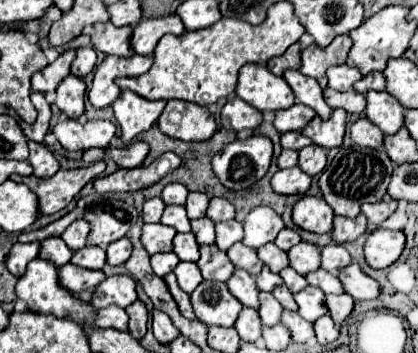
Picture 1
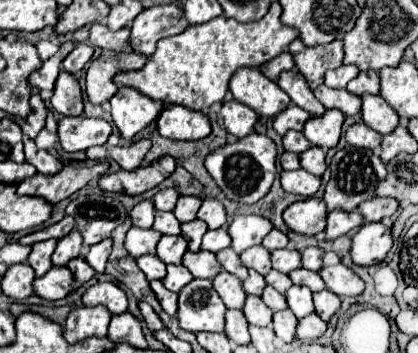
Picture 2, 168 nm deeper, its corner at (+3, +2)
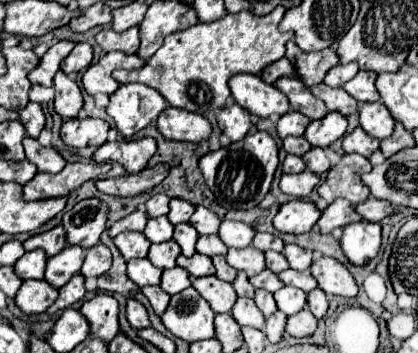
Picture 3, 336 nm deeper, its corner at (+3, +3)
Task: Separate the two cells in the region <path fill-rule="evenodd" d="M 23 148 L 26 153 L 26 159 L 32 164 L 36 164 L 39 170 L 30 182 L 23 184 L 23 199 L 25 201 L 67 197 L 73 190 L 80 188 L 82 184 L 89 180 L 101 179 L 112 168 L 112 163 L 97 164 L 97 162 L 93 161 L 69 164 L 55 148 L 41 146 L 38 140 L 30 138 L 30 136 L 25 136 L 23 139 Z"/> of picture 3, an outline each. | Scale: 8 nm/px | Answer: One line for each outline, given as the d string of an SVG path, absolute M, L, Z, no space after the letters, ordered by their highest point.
M25 136L23 139L23 148L26 159L32 164L36 164L40 172L58 174L66 167L67 161L55 148L41 146L38 140L30 138L30 136Z
M75 162L66 163L66 167L58 174L50 174L40 172L30 180L23 184L23 199L25 201L42 200L48 198L67 197L73 190L80 188L82 184L92 179L101 179L103 175L107 174L112 168L112 163L101 163L97 162Z

